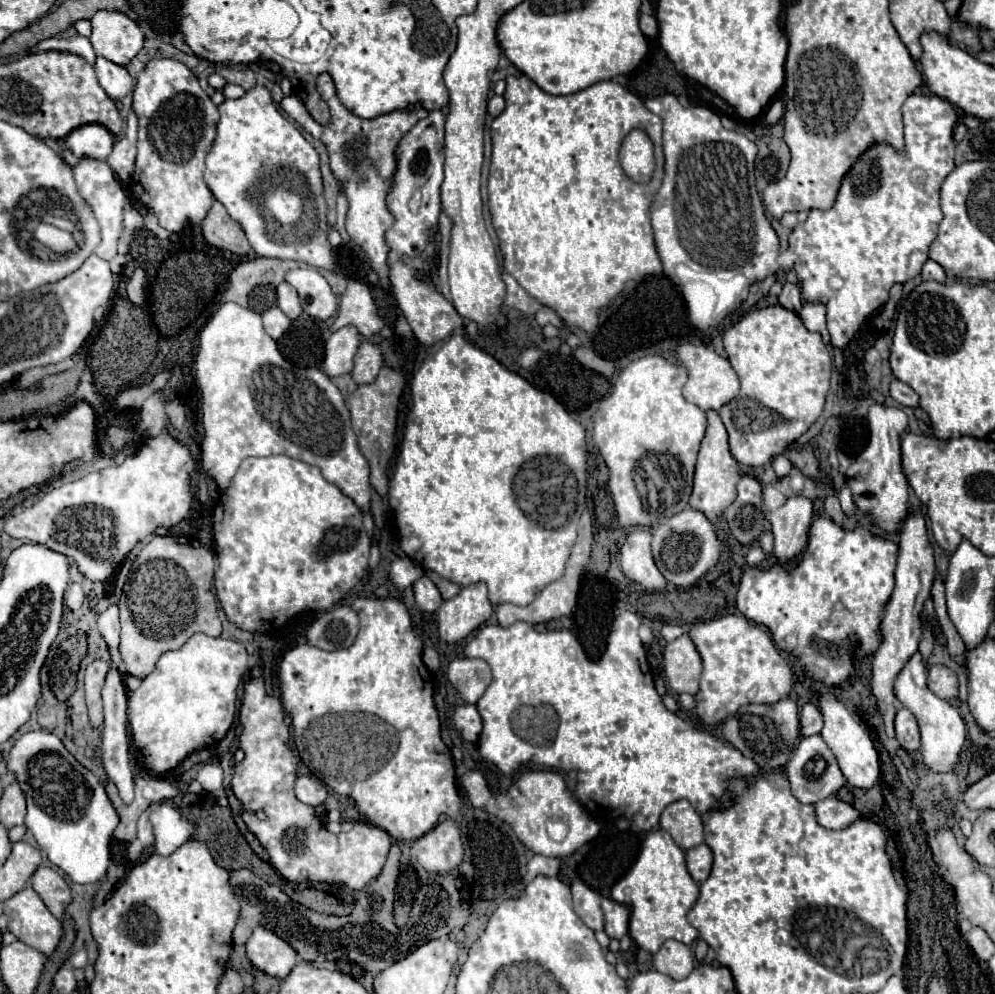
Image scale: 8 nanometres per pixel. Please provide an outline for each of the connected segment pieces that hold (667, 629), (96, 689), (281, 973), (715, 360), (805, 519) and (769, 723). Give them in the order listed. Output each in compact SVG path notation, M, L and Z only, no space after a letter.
M665 624L665 626L661 628L661 636L663 636L667 642L671 642L671 640L683 636L683 634L685 634L685 628L679 626L679 624Z
M101 658L93 660L87 666L85 672L85 700L87 700L87 708L89 708L89 718L91 724L97 726L103 722L103 702L101 702L101 690L103 690L103 682L105 682L105 674L107 674L109 664Z
M257 926L247 940L247 958L251 966L273 978L285 978L299 962L297 952L279 936Z
M681 344L677 346L677 358L685 364L685 368L689 370L689 380L683 386L683 398L695 406L699 406L703 412L715 410L719 412L721 406L729 404L737 394L739 394L739 378L733 370L733 366L729 364L729 360L725 360L723 356L719 356L715 350L703 346L703 344Z
M803 496L789 498L779 510L767 514L775 536L775 558L793 562L807 546L809 526L813 522L813 502Z
M783 698L775 704L745 704L737 714L723 722L723 736L741 754L755 760L761 768L777 770L785 762L785 752L791 754L799 738L799 710L791 698Z

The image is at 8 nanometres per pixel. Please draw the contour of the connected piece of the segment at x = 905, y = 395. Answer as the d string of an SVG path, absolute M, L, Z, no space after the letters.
M893 380L889 384L889 392L891 392L891 398L903 406L909 406L909 408L917 408L919 406L919 396L915 394L915 390L899 380Z

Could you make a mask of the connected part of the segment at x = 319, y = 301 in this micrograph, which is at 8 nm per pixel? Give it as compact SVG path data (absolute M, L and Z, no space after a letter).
M295 268L285 274L301 300L303 312L317 320L329 320L337 312L337 296L331 292L327 280L319 274L317 268Z

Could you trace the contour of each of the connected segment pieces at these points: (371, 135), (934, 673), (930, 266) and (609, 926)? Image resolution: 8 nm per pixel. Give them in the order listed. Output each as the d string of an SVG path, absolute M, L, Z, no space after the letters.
M329 74L319 76L319 94L321 98L329 104L331 110L331 120L329 124L321 126L319 122L313 120L313 116L305 110L303 102L297 96L287 96L281 102L281 108L297 122L301 124L307 132L313 134L313 138L323 140L329 152L329 164L335 180L343 188L349 210L345 218L345 230L353 238L355 244L363 248L367 254L373 270L381 276L389 276L389 264L387 264L387 254L389 246L385 242L385 232L393 226L393 214L387 208L387 194L391 190L391 180L393 174L397 172L397 160L395 160L395 150L401 142L401 138L423 118L423 108L419 110L395 110L385 116L377 116L373 120L363 120L351 112L339 102L335 96L335 86Z
M941 664L929 666L929 690L943 700L957 698L957 674Z
M927 260L925 266L923 266L923 272L921 272L921 278L923 280L937 280L937 282L945 282L945 270L933 262L933 260Z
M603 898L601 900L601 910L605 914L605 932L609 938L621 938L627 934L627 928L629 928L629 910L611 900L611 898Z

